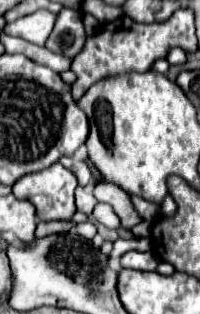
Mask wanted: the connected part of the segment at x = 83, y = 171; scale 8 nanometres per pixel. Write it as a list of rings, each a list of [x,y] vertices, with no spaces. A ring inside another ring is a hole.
[[[62,157],[60,163],[76,175],[76,179],[78,179],[80,185],[92,183],[92,171],[90,171],[90,167],[88,167],[84,161],[76,161],[76,159],[72,159],[72,157]]]

